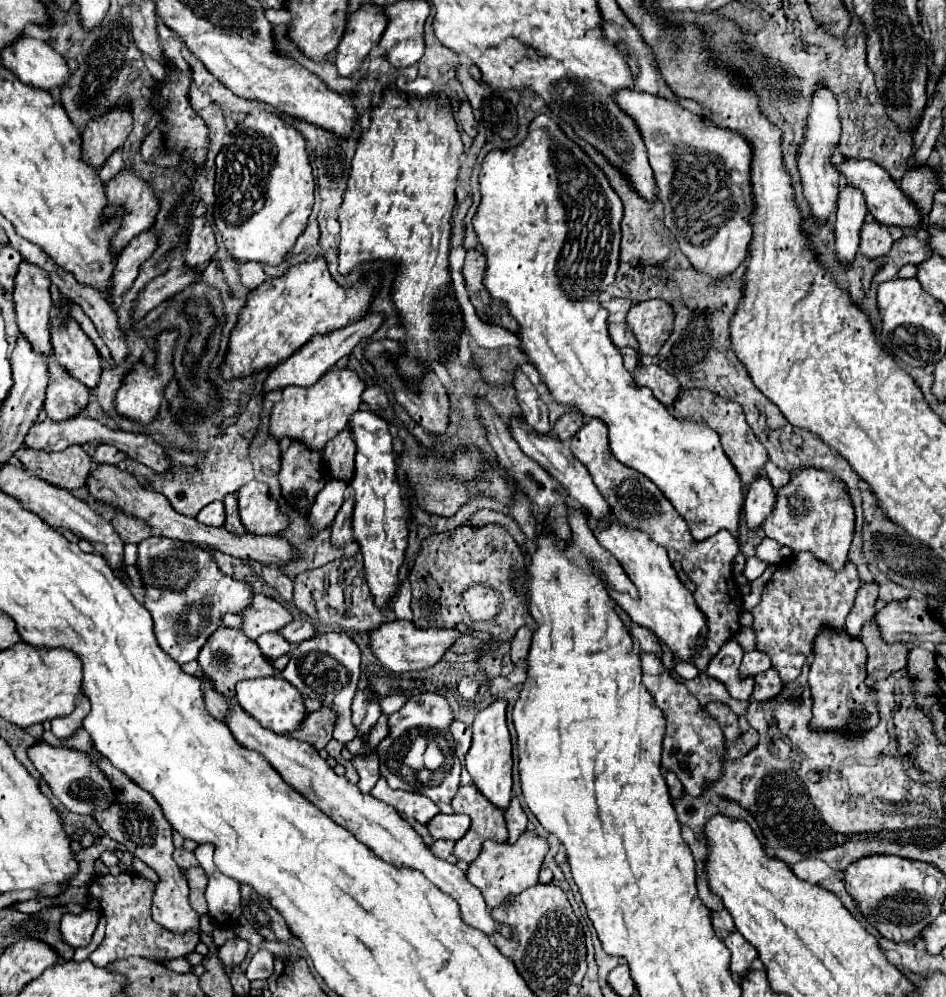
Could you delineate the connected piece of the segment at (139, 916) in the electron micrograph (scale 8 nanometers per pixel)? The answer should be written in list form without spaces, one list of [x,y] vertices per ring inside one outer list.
[[[120,872],[118,876],[104,874],[92,880],[90,894],[98,900],[100,914],[106,918],[106,936],[102,944],[90,954],[90,960],[96,966],[106,966],[108,962],[124,960],[128,956],[142,956],[150,960],[178,958],[194,952],[196,944],[200,942],[200,936],[194,932],[178,936],[152,920],[150,904],[154,894],[154,882],[144,876],[138,876],[134,872]]]

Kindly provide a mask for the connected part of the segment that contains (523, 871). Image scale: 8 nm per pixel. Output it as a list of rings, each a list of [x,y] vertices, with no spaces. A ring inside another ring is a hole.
[[[524,832],[516,844],[508,844],[508,842],[496,844],[492,840],[486,840],[482,844],[478,858],[470,864],[466,878],[472,886],[476,886],[482,892],[488,908],[492,910],[498,908],[500,904],[510,902],[512,896],[518,896],[526,888],[538,884],[538,872],[546,852],[548,852],[548,842],[534,832]]]

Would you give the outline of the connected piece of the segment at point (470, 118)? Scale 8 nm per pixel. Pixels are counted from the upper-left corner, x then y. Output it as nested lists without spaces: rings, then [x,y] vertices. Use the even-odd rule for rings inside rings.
[[[460,102],[456,118],[458,118],[460,126],[464,128],[464,132],[466,132],[470,138],[474,138],[474,136],[476,136],[476,128],[478,128],[478,124],[476,124],[476,120],[474,120],[474,114],[472,114],[472,108],[470,108],[468,102]]]

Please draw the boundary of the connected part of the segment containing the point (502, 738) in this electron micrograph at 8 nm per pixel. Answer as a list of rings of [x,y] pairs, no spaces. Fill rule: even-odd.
[[[496,700],[488,708],[476,714],[472,724],[472,746],[466,754],[466,770],[472,776],[474,786],[500,810],[510,804],[512,792],[512,742],[506,726],[506,700]]]

